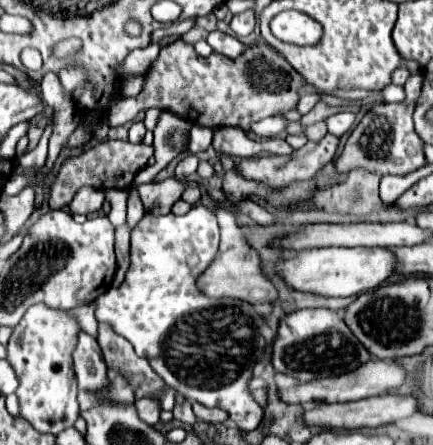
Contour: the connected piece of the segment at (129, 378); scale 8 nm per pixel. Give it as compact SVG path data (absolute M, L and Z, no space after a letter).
M99 325L99 347L103 351L103 357L105 357L105 363L109 367L109 379L111 379L111 387L105 391L105 393L99 393L99 395L89 395L89 393L79 393L79 405L81 405L81 411L89 409L93 403L101 403L101 399L113 399L115 403L135 403L137 399L141 399L141 395L153 395L153 391L161 389L161 409L165 411L171 411L173 405L175 405L175 391L173 389L167 389L163 383L161 383L161 377L149 367L149 361L147 359L141 359L137 357L137 353L133 351L131 343L121 339L117 333L113 333L111 327L105 327L105 325Z

